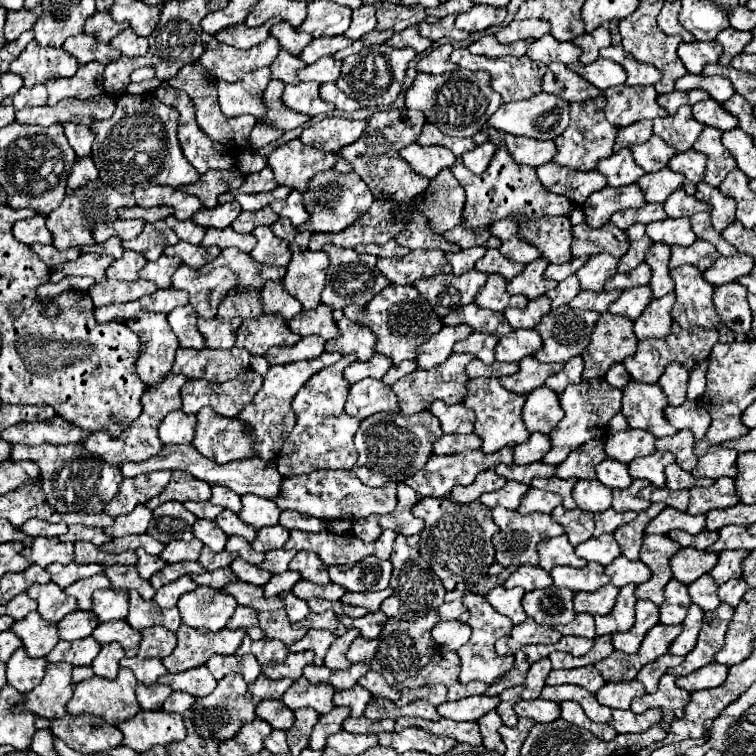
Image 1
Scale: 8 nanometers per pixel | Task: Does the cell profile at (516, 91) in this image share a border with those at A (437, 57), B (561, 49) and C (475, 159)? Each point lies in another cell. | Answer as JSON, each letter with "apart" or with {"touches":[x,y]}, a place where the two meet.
{"A":{"touches":[451,60]},"B":{"touches":[535,60]},"C":"apart"}

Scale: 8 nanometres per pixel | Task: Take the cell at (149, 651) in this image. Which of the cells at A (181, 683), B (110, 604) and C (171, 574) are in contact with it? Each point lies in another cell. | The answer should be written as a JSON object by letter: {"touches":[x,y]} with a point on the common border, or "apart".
{"A":"apart","B":"apart","C":"apart"}

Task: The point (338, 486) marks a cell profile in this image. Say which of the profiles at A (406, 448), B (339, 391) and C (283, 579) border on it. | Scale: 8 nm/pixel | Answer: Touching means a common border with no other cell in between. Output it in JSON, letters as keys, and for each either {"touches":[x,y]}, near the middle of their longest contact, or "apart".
{"A":{"touches":[370,485]},"B":{"touches":[317,469]},"C":"apart"}

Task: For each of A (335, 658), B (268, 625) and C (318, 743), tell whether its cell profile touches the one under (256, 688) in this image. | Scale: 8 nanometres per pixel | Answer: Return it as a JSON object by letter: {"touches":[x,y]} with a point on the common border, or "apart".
{"A":"apart","B":"apart","C":"apart"}

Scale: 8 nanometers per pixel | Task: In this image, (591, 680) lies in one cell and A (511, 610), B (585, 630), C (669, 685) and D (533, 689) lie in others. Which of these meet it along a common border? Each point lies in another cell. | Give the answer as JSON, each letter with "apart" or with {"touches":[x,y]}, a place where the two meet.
{"A":"apart","B":"apart","C":"apart","D":{"touches":[547,676]}}

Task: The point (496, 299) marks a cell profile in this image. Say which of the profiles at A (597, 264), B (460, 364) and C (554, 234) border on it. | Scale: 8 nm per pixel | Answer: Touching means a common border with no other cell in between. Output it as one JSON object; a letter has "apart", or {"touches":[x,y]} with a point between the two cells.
{"A":"apart","B":"apart","C":"apart"}

